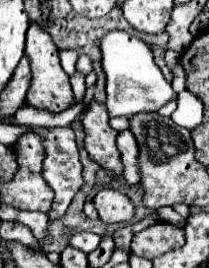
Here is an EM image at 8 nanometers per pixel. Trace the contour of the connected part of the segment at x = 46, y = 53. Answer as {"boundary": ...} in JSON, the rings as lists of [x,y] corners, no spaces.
{"boundary":[[[31,22],[27,30],[27,44],[25,44],[25,56],[31,62],[31,90],[27,90],[27,102],[35,108],[61,112],[73,104],[73,92],[69,86],[69,76],[63,72],[59,64],[59,48],[55,46],[51,34],[47,34],[41,24]]]}

